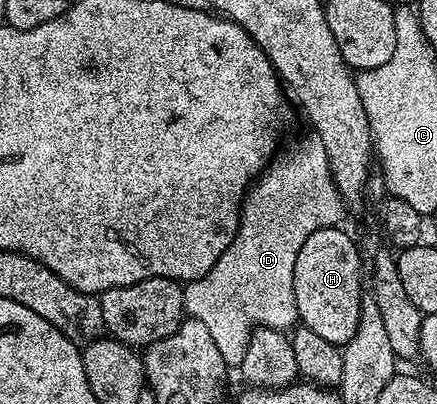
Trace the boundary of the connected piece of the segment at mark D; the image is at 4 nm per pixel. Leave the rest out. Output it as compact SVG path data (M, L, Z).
M307 136L303 142L298 142L294 150L286 155L275 157L270 165L258 175L256 181L246 191L238 216L238 231L232 244L208 268L202 278L185 283L182 299L186 305L185 313L189 317L200 320L204 328L216 340L216 349L224 356L227 367L241 367L244 352L248 352L250 335L260 326L273 330L289 331L298 322L298 309L292 276L296 272L296 252L320 228L338 226L341 223L344 203L339 194L334 177L330 175L328 160L324 148L313 137Z

